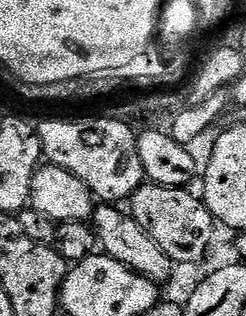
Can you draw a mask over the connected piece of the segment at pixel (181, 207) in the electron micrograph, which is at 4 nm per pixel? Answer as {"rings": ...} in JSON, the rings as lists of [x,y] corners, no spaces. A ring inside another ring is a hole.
{"rings":[[[146,182],[132,195],[130,214],[134,222],[138,222],[138,226],[142,226],[142,230],[146,230],[158,246],[162,246],[173,265],[198,263],[212,244],[214,221],[210,210],[203,199],[188,188],[171,188]]]}

